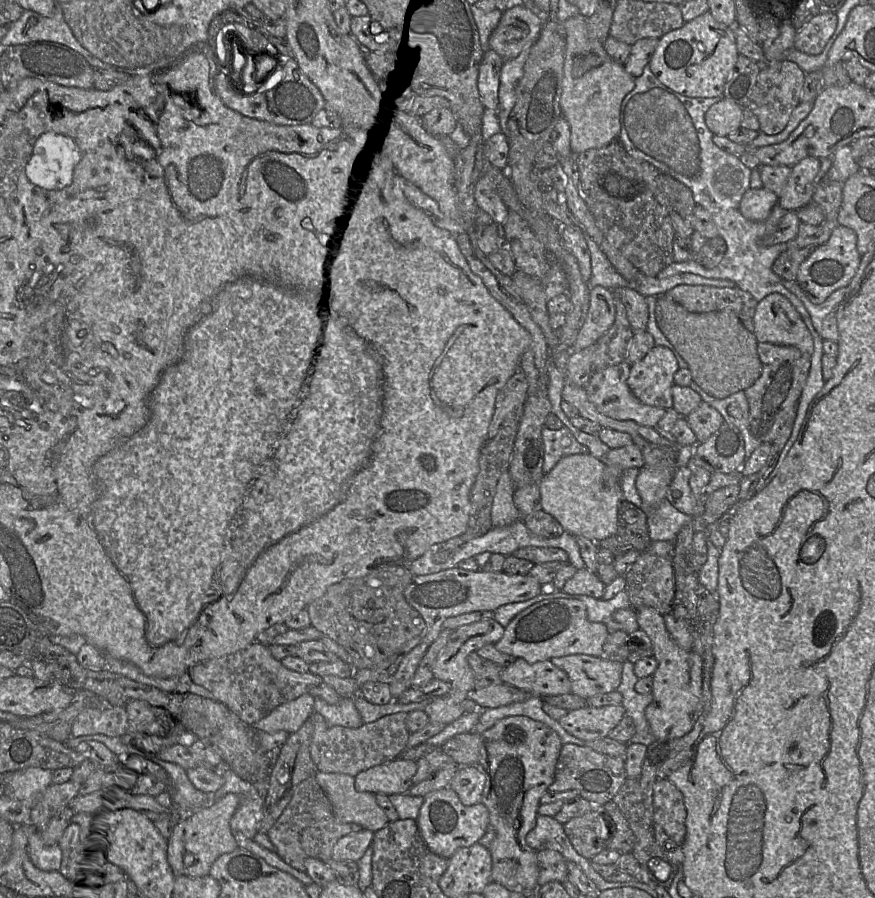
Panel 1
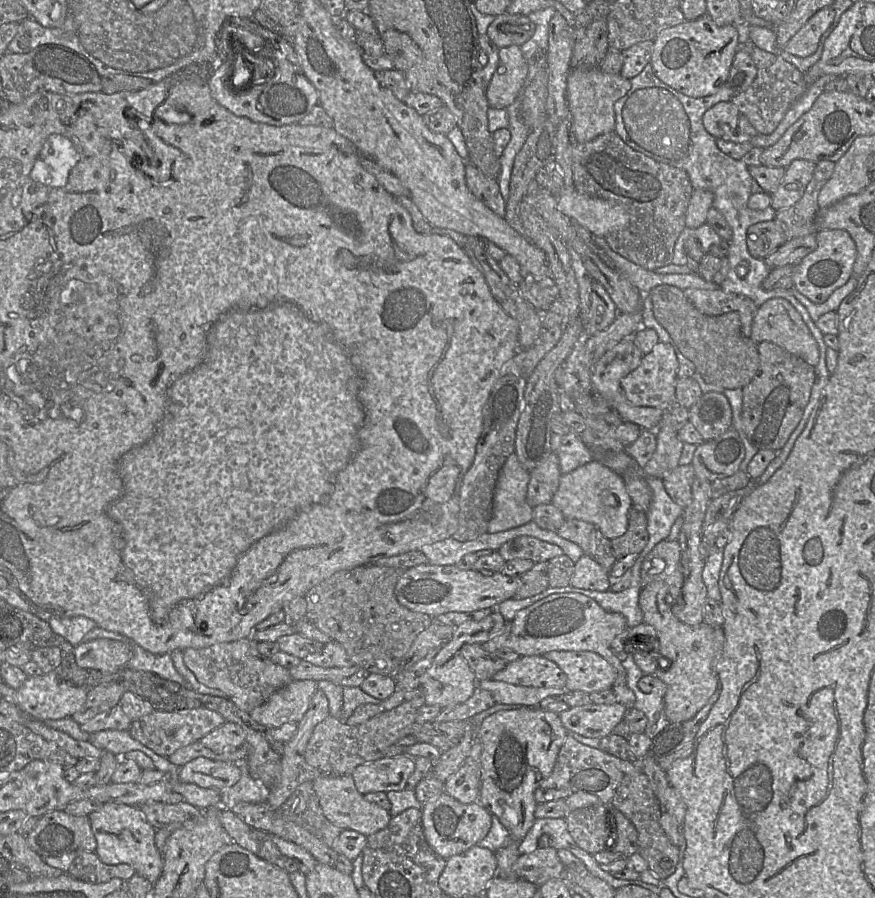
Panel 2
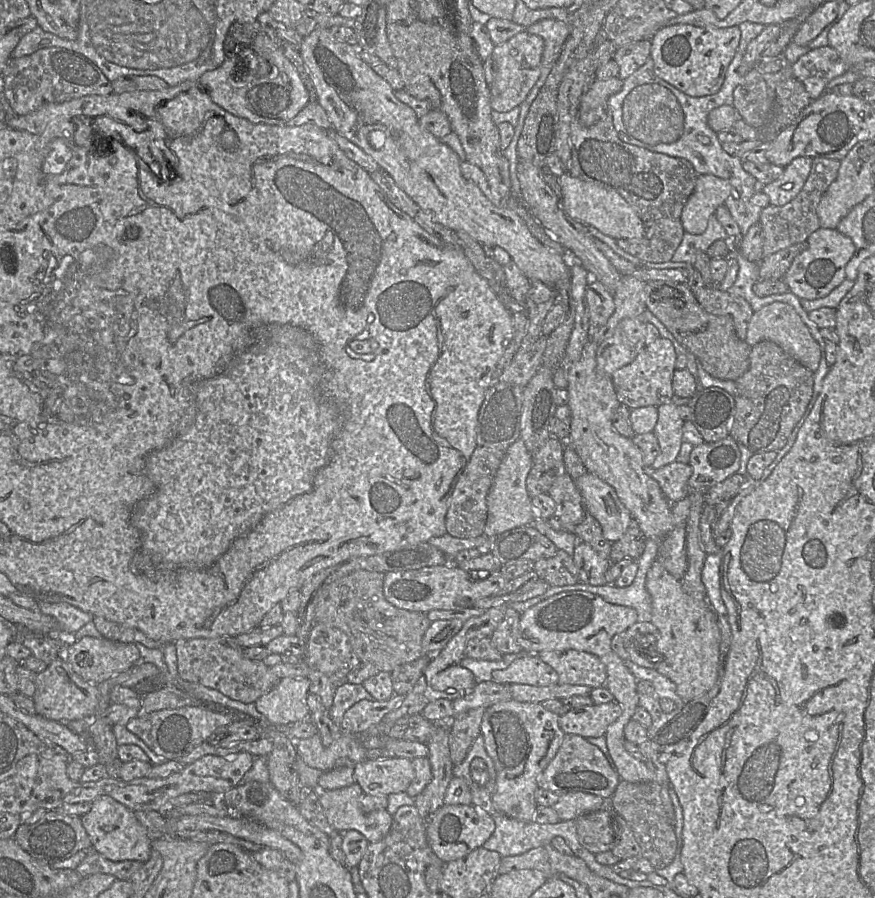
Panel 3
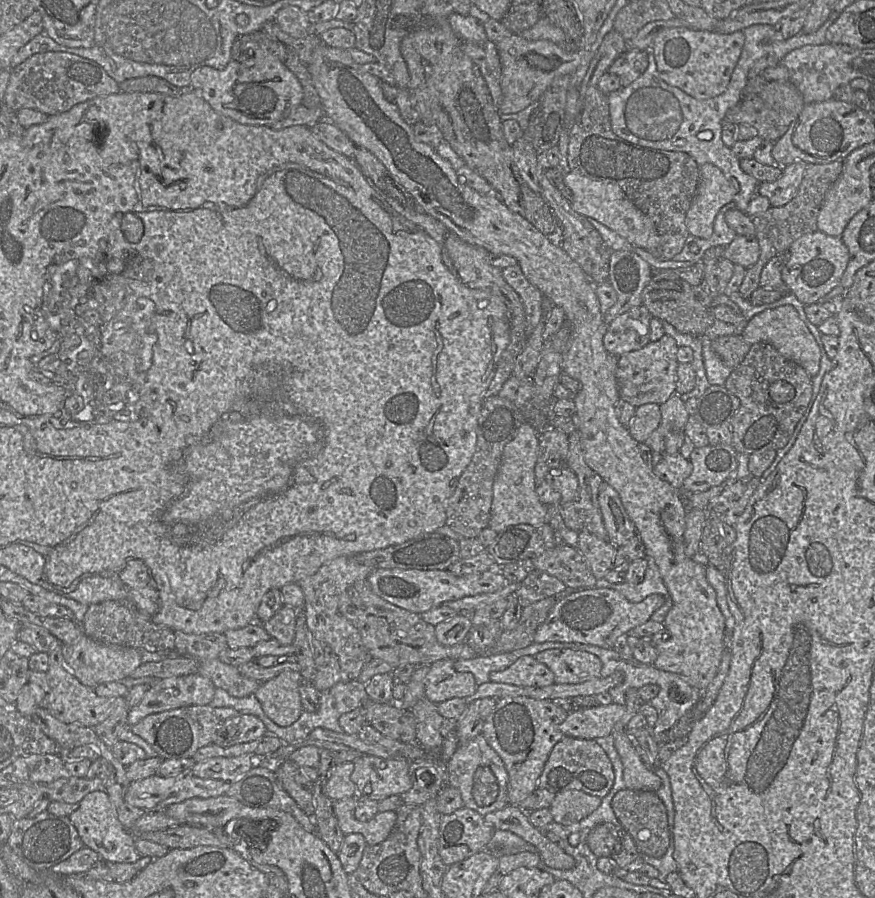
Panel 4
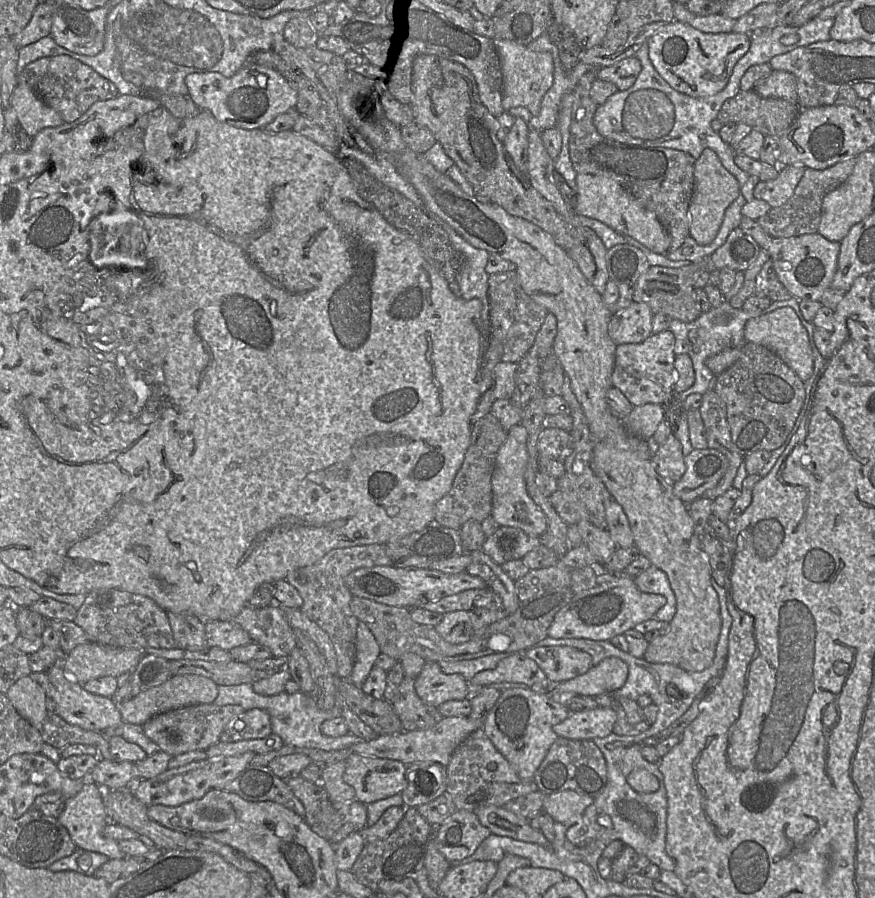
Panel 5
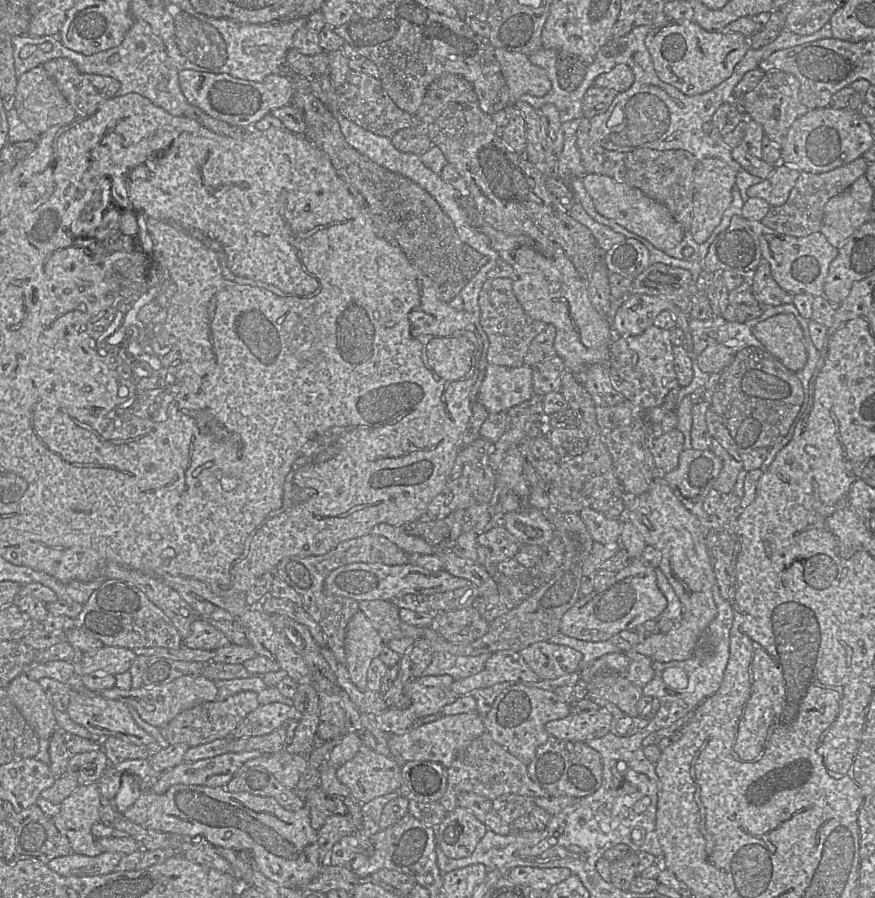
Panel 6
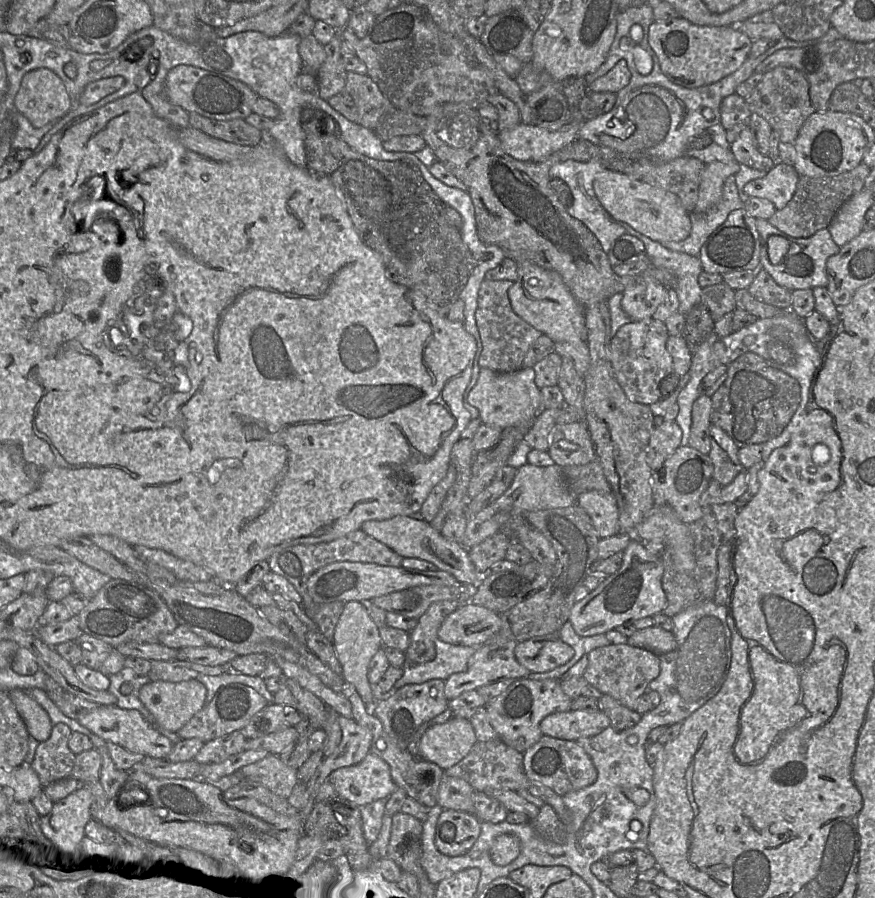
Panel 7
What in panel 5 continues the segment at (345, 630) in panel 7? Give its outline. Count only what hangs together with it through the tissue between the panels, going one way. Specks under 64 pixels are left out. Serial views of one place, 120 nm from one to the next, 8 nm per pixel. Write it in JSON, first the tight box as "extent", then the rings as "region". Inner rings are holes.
{"extent":[349,621,381,687],"region":[[[359,621],[356,634],[355,660],[349,680],[357,687],[362,687],[375,661],[381,653],[380,647],[364,622]]]}

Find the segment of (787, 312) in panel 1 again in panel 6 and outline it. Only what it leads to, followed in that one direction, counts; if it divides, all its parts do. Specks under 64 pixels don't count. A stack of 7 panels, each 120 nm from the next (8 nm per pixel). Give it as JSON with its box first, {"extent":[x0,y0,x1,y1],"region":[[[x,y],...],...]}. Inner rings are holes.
{"extent":[753,313,807,372],"region":[[[781,313],[758,323],[753,333],[765,349],[793,372],[800,371],[807,362],[803,330],[789,313]]]}

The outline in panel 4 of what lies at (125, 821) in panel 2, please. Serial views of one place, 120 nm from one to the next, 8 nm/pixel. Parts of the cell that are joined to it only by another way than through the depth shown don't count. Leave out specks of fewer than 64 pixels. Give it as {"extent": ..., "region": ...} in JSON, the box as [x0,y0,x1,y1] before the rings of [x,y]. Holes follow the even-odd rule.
{"extent":[68,790,142,863],"region":[[[97,790],[87,794],[68,818],[77,829],[84,846],[97,852],[104,862],[134,863],[142,857],[135,848],[136,837],[118,820],[106,791]]]}

